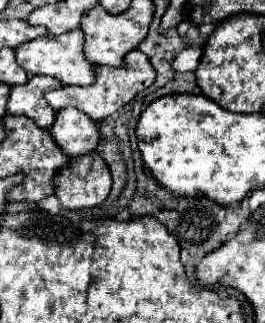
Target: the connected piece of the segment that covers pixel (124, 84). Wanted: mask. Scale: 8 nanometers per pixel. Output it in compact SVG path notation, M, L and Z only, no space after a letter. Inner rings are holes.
M132 50L130 54L126 54L124 58L124 66L122 68L110 68L110 66L96 66L96 80L90 86L62 86L60 90L52 90L46 94L48 104L54 110L62 110L66 106L74 106L82 112L86 112L92 120L100 122L106 116L110 116L112 112L116 112L118 108L122 108L124 104L128 104L138 92L146 90L156 78L156 72L152 68L152 64L148 62L148 56L140 50Z

